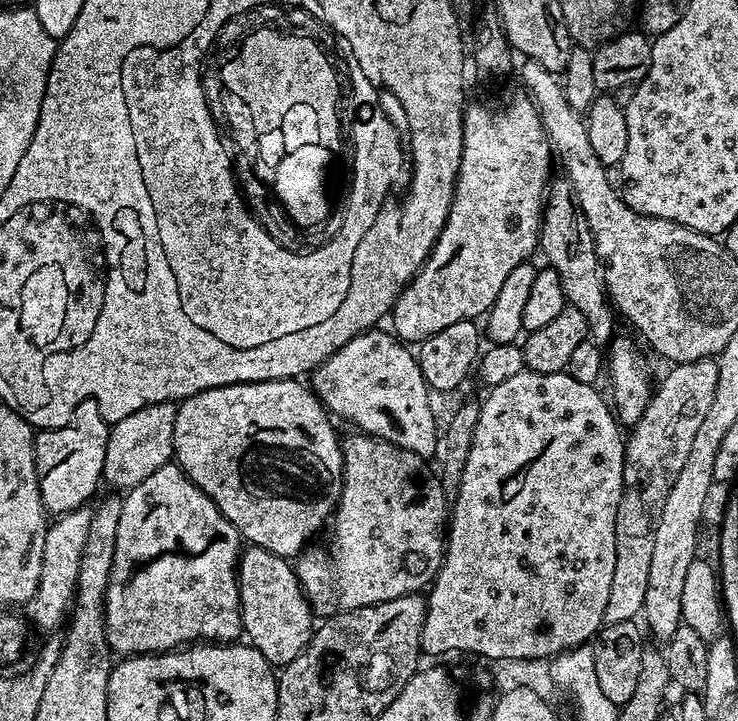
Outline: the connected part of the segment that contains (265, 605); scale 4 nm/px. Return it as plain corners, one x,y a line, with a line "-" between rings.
248,546
238,561
238,583
242,628
252,635
251,647
261,652
273,666
290,663
307,647
314,631
312,608
304,597
305,589
301,587
293,565
265,549

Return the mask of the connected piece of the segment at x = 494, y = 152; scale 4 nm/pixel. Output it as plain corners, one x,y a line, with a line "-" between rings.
527,95
524,96
514,97
497,112
491,112
484,104
469,103
465,107
464,130
460,138
460,169
456,171
448,217
444,219
441,234
428,260
416,276
399,290
390,311
391,331
401,341
423,342
438,334
438,330
446,330
446,326
453,322
483,317
498,290
502,290
506,274
510,274
518,263
516,252
527,250
528,244
524,239
528,232
539,233
552,164
554,168
554,153
540,109

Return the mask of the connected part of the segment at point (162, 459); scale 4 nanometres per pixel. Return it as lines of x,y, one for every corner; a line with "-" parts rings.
173,403
150,404
114,424
108,433
107,454
103,479
121,490
134,488
162,465
171,461
173,446
173,423
177,407

